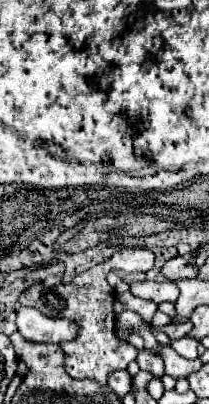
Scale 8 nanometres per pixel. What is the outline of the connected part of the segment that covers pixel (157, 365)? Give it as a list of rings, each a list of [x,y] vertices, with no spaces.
[[[139,350],[139,354],[137,354],[137,364],[139,364],[139,368],[141,370],[147,370],[147,372],[151,372],[153,376],[157,376],[157,378],[161,378],[163,374],[165,374],[165,370],[163,370],[163,360],[157,356],[157,354],[153,354],[151,350]]]

